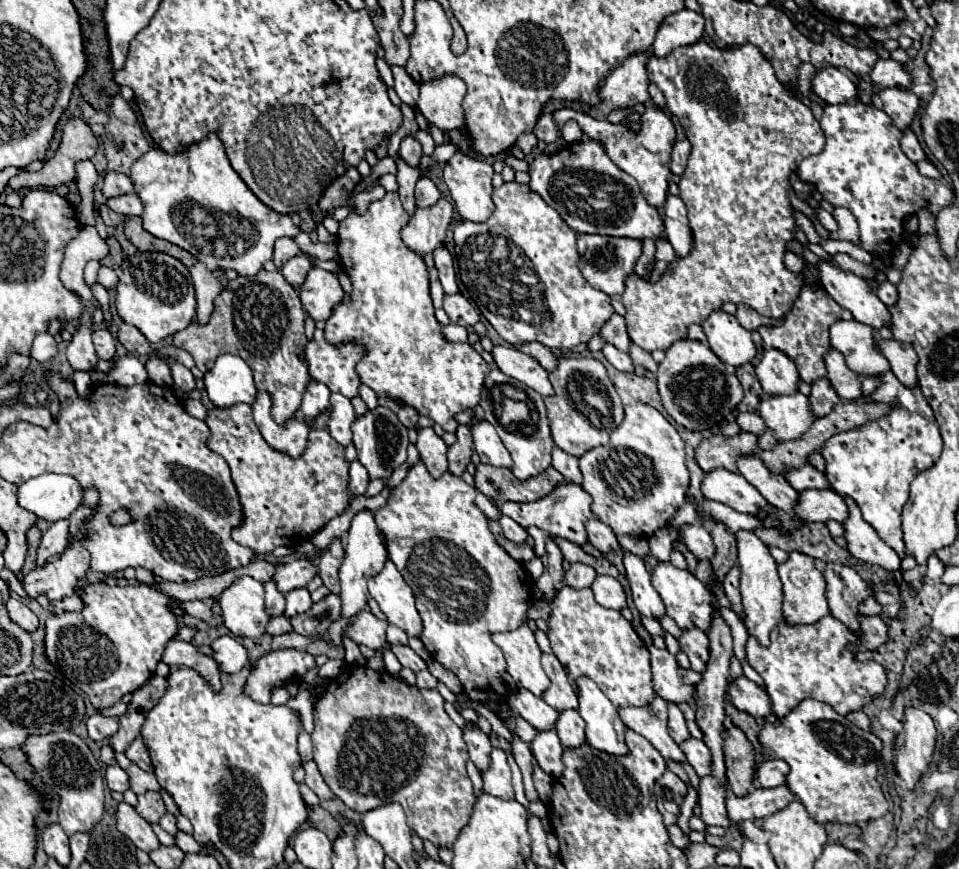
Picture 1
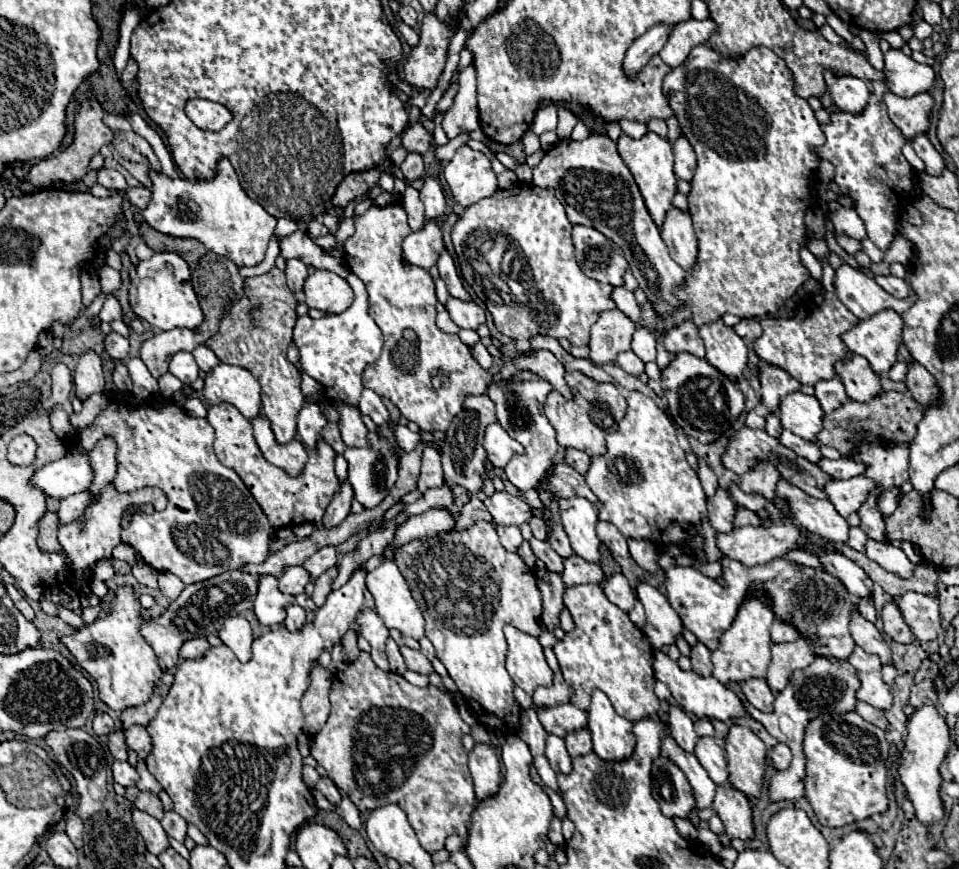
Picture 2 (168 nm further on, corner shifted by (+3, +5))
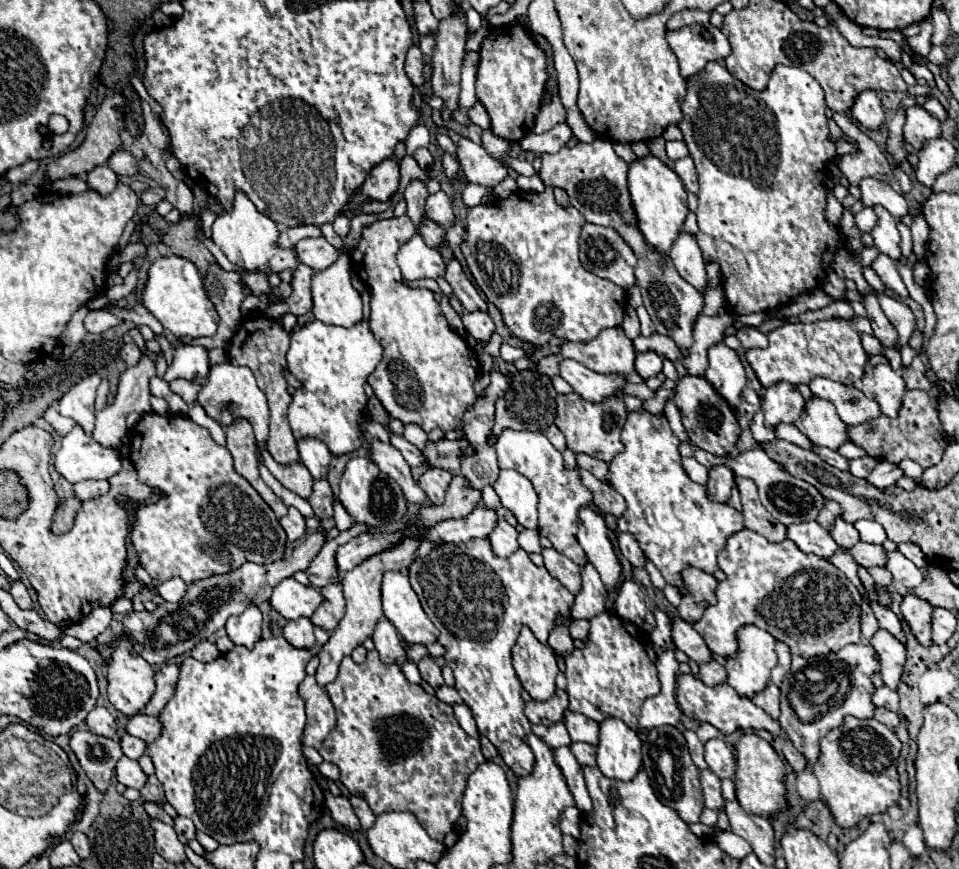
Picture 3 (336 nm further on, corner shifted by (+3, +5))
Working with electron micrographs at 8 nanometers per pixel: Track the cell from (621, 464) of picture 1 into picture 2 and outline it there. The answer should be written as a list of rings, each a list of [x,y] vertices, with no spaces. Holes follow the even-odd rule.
[[[627,392],[627,414],[619,424],[617,432],[607,436],[607,454],[595,456],[591,460],[591,468],[585,476],[587,486],[595,492],[601,502],[599,518],[611,522],[619,528],[625,538],[633,540],[649,540],[653,544],[677,544],[689,556],[693,554],[693,536],[703,536],[703,558],[707,562],[715,562],[721,558],[721,550],[717,548],[715,536],[719,534],[707,520],[705,508],[705,492],[697,478],[697,472],[687,464],[685,452],[679,448],[675,438],[675,426],[669,416],[645,394]]]

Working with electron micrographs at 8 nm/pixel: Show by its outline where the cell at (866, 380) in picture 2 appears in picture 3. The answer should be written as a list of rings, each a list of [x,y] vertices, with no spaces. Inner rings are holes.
[[[877,364],[871,368],[871,374],[861,378],[861,392],[875,400],[885,416],[897,416],[901,408],[901,396],[905,394],[905,382],[899,372],[891,370],[889,364]]]

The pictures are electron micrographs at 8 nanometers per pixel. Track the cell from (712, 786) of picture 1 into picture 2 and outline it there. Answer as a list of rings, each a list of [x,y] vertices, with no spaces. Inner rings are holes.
[[[729,784],[717,786],[713,808],[725,824],[725,830],[727,830],[727,834],[723,836],[725,842],[729,842],[731,838],[743,838],[743,840],[755,838],[753,810],[745,794],[741,792],[737,794],[737,790]]]

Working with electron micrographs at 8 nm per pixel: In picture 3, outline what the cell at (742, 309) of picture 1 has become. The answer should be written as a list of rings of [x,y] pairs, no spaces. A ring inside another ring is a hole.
[[[753,326],[739,328],[737,338],[739,338],[739,342],[745,350],[749,350],[749,348],[767,348],[767,336],[763,332],[759,332],[757,328],[753,328]]]

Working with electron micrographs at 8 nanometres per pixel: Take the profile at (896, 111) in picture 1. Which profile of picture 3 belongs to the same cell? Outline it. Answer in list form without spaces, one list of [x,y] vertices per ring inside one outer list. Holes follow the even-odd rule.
[[[913,104],[913,106],[905,108],[903,136],[915,150],[919,150],[925,140],[941,136],[941,124],[921,104]]]

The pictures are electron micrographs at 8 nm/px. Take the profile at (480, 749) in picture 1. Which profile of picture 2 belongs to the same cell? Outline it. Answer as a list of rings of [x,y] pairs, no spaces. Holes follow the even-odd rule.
[[[479,744],[469,752],[469,772],[475,784],[477,804],[497,794],[501,786],[501,764],[491,746]]]

